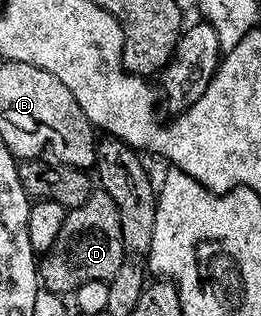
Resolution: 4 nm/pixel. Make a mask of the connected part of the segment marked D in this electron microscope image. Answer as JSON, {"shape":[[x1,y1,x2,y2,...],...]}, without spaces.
{"shape":[[95,190,85,206,68,211,65,226,61,226,61,234,57,234,57,242,42,257,41,284,44,289,63,298,67,296,66,292,74,294,89,282,110,282,124,261,121,214,117,214,117,202,113,202,107,192]]}

